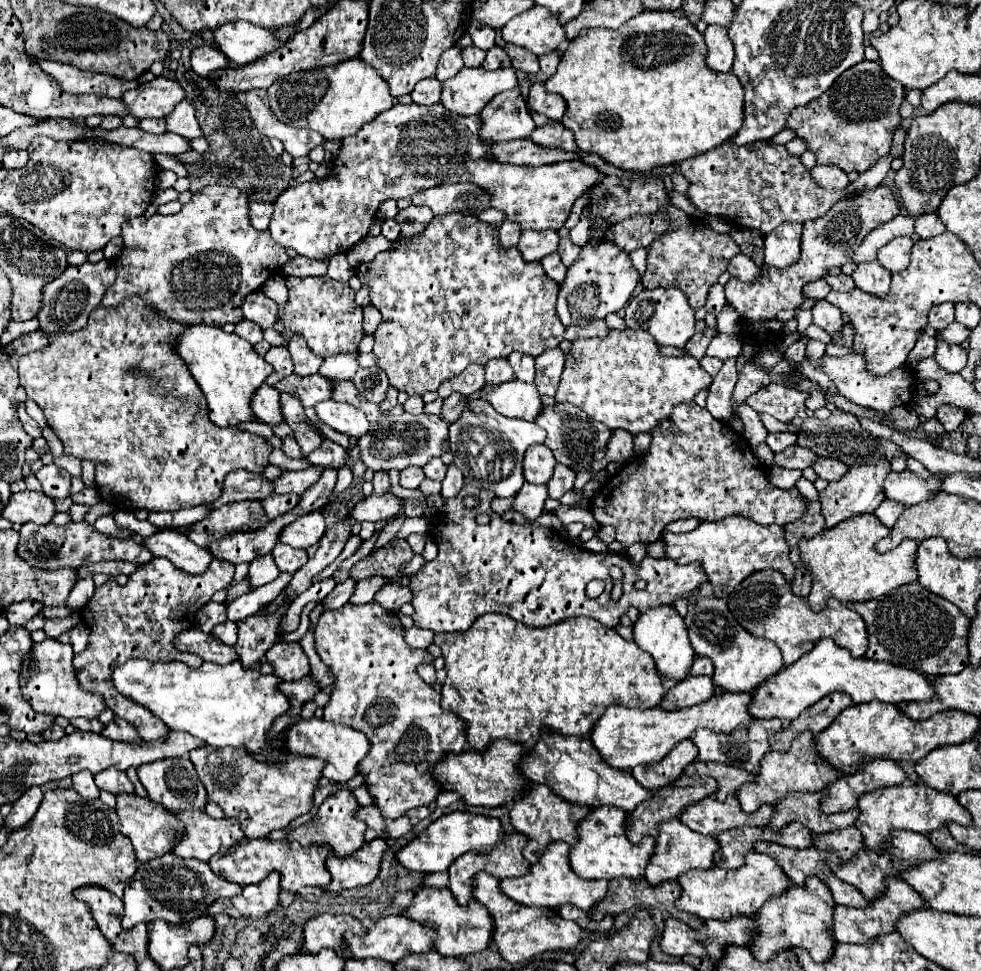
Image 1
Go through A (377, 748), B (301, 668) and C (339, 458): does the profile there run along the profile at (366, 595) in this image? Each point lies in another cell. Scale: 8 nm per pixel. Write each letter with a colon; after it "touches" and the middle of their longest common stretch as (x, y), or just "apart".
A: touches (361, 604)
B: apart
C: apart

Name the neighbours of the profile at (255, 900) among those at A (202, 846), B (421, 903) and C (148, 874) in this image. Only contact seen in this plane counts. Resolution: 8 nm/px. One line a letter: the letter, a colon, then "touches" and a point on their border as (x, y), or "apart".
A: apart
B: apart
C: touches (236, 895)

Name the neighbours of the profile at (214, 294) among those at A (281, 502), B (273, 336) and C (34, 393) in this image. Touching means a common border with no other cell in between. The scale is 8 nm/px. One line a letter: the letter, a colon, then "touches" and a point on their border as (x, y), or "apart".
A: apart
B: apart
C: touches (147, 307)

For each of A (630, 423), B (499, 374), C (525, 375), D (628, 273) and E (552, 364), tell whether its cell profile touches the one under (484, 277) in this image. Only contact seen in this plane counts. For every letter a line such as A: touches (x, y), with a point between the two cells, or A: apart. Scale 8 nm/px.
A: touches (592, 337)
B: touches (495, 357)
C: touches (520, 351)
D: touches (570, 325)
E: touches (545, 350)

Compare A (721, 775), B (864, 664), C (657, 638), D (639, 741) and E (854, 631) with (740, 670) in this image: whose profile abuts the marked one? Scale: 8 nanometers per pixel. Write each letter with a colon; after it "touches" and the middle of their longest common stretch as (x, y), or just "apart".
A: apart
B: touches (767, 679)
C: touches (688, 636)
D: touches (736, 692)
E: touches (753, 633)

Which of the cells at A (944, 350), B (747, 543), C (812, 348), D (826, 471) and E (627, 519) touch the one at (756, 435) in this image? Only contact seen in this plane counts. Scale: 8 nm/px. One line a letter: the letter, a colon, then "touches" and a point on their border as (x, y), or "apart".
A: apart
B: apart
C: apart
D: apart
E: touches (746, 440)

